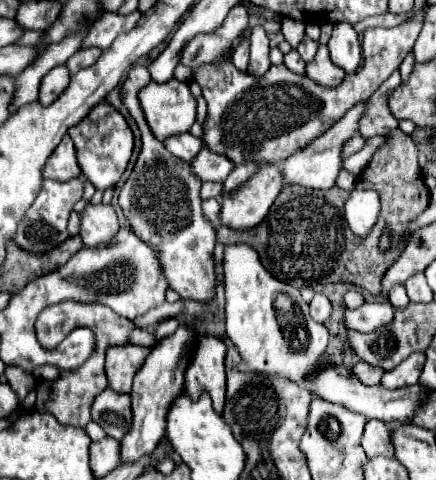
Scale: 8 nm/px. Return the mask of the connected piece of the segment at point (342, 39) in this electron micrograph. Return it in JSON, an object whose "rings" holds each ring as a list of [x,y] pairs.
{"rings":[[[348,22],[334,24],[328,50],[330,50],[330,58],[336,60],[336,64],[346,72],[356,72],[356,68],[362,62],[362,48],[358,34],[354,26]]]}

